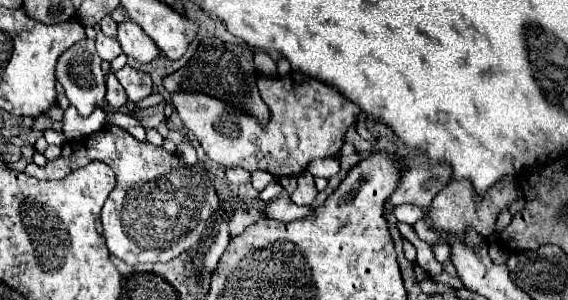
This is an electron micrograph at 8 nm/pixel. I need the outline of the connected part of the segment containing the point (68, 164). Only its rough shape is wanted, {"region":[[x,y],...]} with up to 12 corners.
{"region":[[106,125],[36,179],[104,161],[110,253],[170,261],[198,243],[220,199],[206,175]]}

